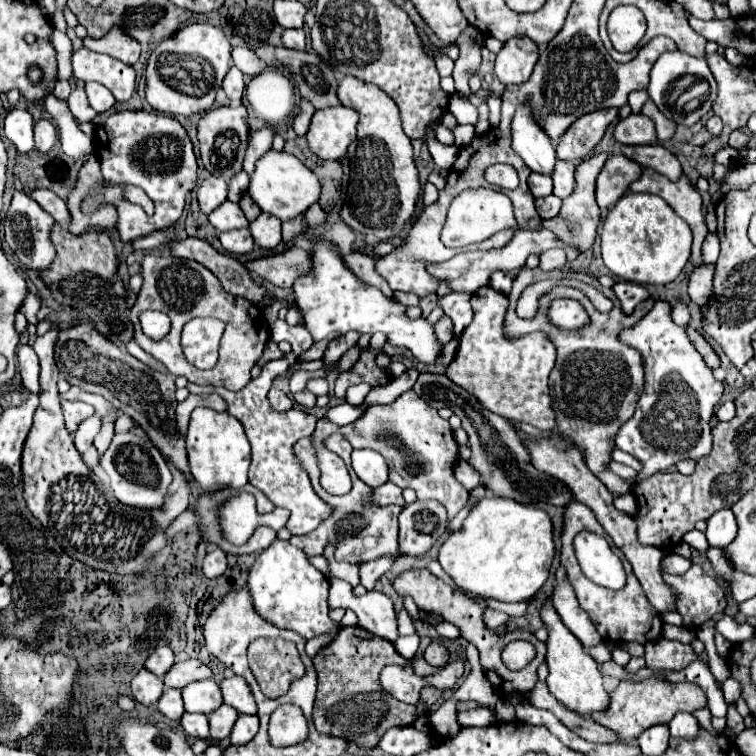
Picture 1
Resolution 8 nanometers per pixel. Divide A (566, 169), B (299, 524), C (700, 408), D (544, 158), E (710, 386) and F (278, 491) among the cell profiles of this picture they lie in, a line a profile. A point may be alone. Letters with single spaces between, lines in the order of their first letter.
A
B F
C E
D

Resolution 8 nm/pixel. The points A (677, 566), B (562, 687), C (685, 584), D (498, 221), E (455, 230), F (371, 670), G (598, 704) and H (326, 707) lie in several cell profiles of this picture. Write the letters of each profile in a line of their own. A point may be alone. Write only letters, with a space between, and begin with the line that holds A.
A
B G
C
D E
F H

